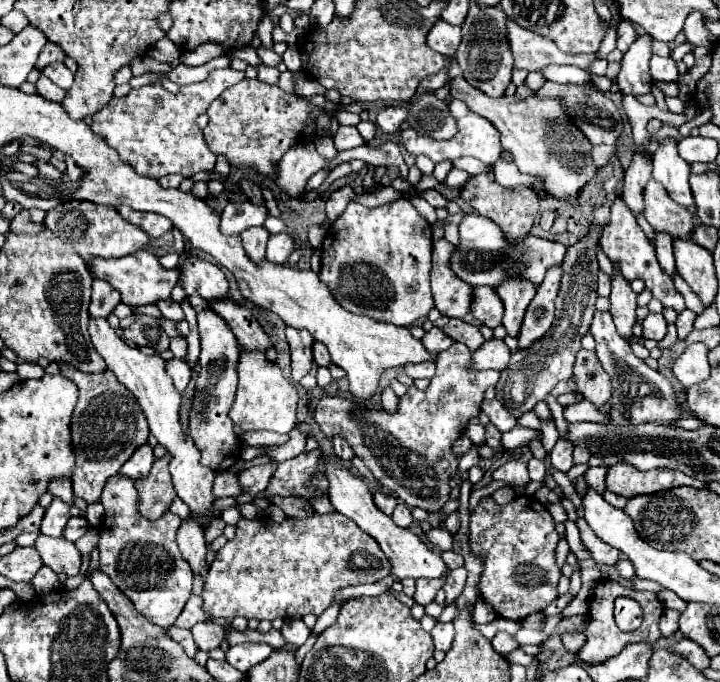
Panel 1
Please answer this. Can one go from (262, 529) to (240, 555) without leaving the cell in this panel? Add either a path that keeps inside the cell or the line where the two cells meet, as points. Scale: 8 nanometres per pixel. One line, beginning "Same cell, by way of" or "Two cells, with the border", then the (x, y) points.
Same cell, by way of (250, 548)

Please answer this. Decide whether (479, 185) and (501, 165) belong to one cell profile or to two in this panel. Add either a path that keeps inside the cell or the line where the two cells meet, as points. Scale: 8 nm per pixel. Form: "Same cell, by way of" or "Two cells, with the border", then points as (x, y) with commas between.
Two cells, with the border (493, 171), (496, 182), (498, 184), (501, 184), (502, 186), (516, 187), (522, 185), (529, 187)

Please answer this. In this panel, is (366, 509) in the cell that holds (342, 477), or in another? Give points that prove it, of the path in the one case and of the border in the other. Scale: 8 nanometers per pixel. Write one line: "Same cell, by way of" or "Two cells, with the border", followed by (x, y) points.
Same cell, by way of (352, 493)

